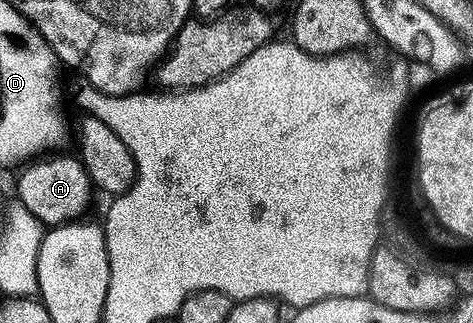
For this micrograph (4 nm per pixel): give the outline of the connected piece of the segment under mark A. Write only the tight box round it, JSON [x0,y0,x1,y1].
[16,153,95,228]

